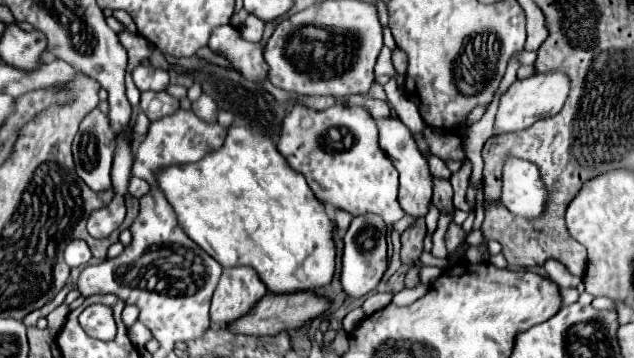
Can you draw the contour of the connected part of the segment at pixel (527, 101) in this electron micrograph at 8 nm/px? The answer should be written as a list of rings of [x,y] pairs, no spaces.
[[[549,72],[549,74],[533,74],[525,80],[515,80],[511,88],[501,96],[497,118],[495,118],[495,132],[519,132],[523,128],[529,128],[541,118],[555,116],[569,96],[569,78],[565,72]]]

